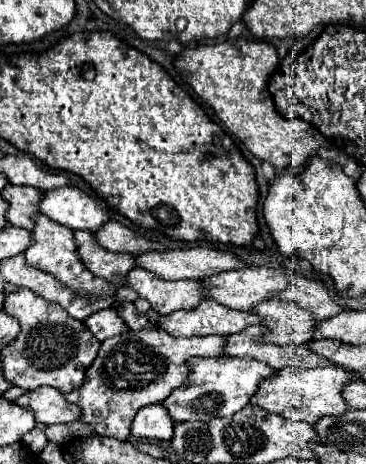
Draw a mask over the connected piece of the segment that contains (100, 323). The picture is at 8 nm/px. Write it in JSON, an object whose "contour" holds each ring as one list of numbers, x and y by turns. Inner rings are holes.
{"contour":[[109,308,109,310,103,310,103,312,97,312,97,314,91,314,87,320,85,320,87,328,97,336,97,340,105,340,105,338,111,338,111,336,117,336,117,334,123,334,127,332,127,324,121,320,121,316,117,314,117,310]]}

